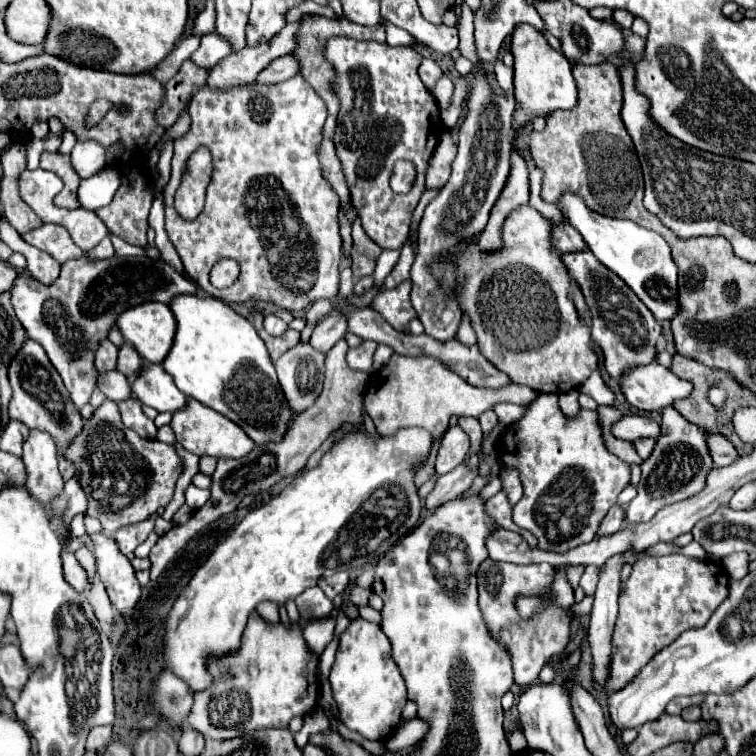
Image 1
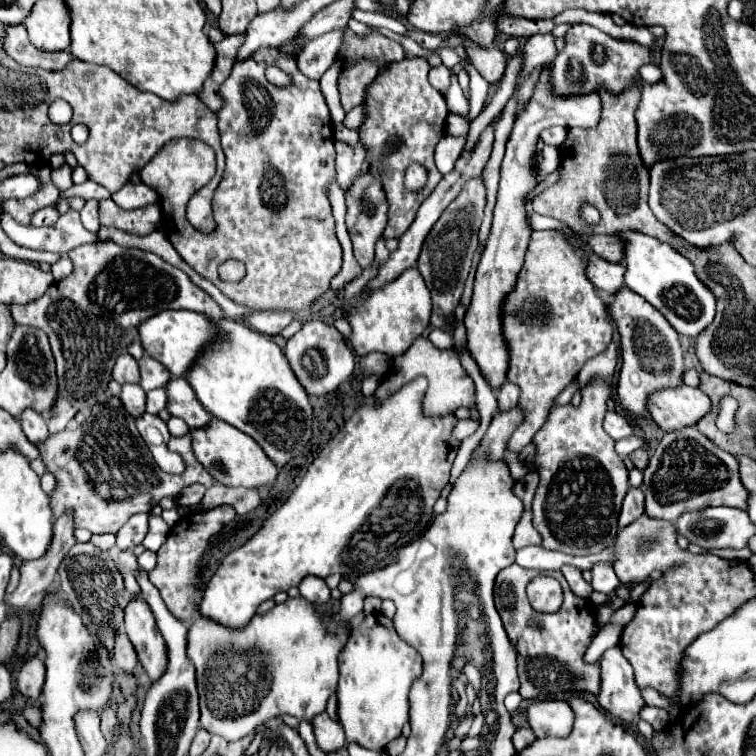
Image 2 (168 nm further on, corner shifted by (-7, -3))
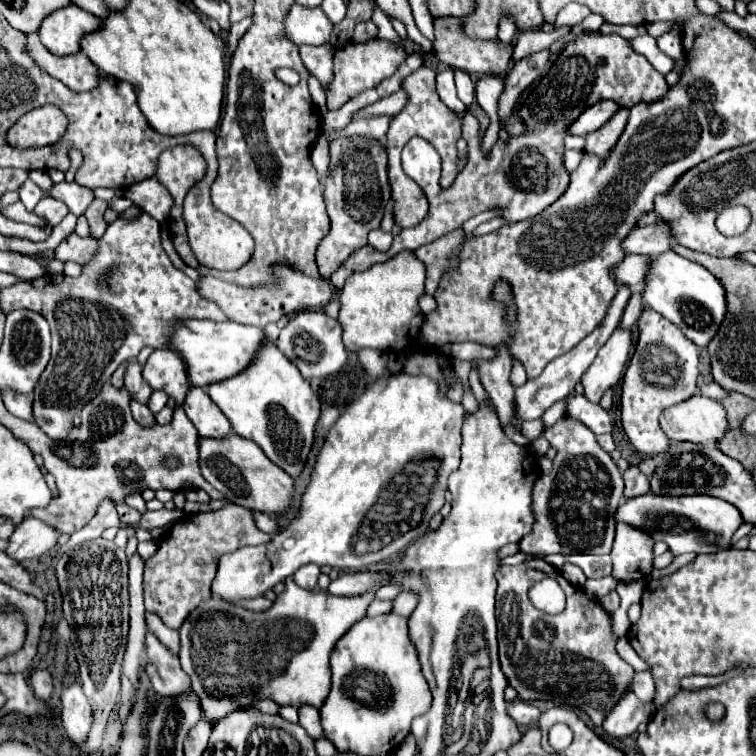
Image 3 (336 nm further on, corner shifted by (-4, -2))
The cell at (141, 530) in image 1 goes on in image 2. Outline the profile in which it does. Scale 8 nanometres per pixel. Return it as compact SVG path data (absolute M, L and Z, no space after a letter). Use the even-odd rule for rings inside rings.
M139 513L133 515L119 531L117 531L117 549L121 551L129 551L137 545L143 543L145 535L149 531L149 515L147 513Z

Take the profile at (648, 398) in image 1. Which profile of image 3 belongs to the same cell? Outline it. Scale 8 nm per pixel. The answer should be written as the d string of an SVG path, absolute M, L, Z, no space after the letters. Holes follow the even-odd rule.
M696 394L694 398L664 410L660 426L666 436L676 442L716 444L728 430L728 418L720 402Z

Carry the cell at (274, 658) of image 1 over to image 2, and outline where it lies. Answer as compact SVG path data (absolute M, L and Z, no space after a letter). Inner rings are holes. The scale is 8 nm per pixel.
M299 597L287 599L283 605L275 605L265 615L255 615L251 623L239 631L199 617L189 627L187 641L187 655L197 669L201 727L211 735L225 737L227 741L239 741L273 717L293 715L299 721L311 721L315 715L325 711L327 699L337 689L337 657L347 643L347 627L337 635L327 633L317 609Z

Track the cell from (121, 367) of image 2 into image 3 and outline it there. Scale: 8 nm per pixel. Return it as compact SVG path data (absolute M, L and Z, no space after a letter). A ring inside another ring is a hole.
M130 362L126 376L124 376L124 386L128 388L130 396L134 400L138 400L140 404L148 404L152 388L148 386L148 382L142 378L142 366L138 362Z

